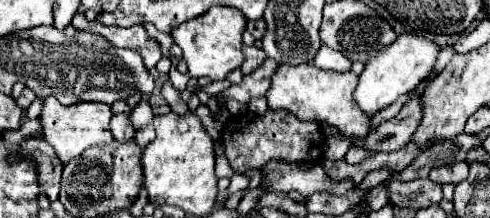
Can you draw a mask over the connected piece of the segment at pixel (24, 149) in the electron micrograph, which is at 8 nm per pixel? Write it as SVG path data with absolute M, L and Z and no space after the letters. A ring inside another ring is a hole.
M31 136L31 138L21 142L21 154L19 156L29 156L37 164L37 176L39 176L41 192L47 194L49 200L57 200L63 164L55 156L53 148L49 148L49 144L45 140Z

